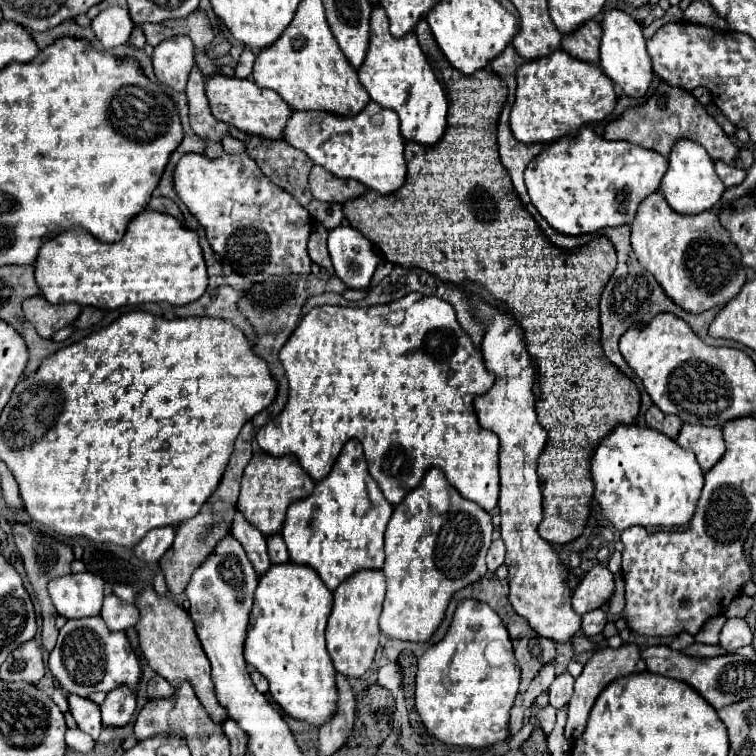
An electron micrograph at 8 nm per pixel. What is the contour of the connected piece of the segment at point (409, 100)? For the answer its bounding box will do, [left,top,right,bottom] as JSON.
[357,6,447,146]

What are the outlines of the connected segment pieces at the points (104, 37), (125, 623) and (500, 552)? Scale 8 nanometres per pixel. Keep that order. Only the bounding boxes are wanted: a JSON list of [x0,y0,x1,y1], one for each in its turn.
[[91,6,133,48],[101,594,137,630],[487,538,505,572]]

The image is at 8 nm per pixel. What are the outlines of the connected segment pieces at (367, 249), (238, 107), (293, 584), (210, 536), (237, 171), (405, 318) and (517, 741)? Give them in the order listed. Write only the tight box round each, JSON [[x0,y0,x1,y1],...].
[[327,226,383,290],[205,74,293,140],[245,562,337,728],[159,422,253,598],[173,154,313,282],[257,294,499,512],[509,720,535,750]]

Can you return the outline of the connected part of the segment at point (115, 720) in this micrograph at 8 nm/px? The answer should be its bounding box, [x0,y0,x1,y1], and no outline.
[101,686,135,728]

